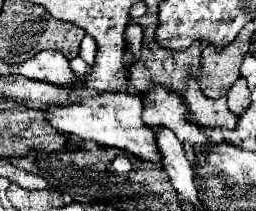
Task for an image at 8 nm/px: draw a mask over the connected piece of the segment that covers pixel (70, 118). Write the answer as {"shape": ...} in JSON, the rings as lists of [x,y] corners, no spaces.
{"shape":[[[86,91],[80,97],[80,101],[72,101],[68,105],[50,105],[46,109],[46,119],[60,133],[90,139],[90,141],[96,141],[96,143],[108,145],[108,147],[126,149],[128,153],[132,153],[144,161],[160,163],[156,139],[152,135],[152,129],[148,129],[142,123],[142,111],[144,111],[144,105],[142,105],[140,95],[132,95],[132,93],[100,93],[100,95],[96,95],[96,93]]]}

